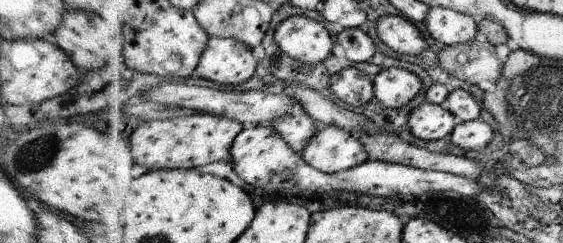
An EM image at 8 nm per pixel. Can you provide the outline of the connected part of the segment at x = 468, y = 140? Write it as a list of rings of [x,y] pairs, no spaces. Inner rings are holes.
[[[484,120],[458,122],[448,137],[462,150],[480,150],[482,146],[490,144],[492,128]]]

